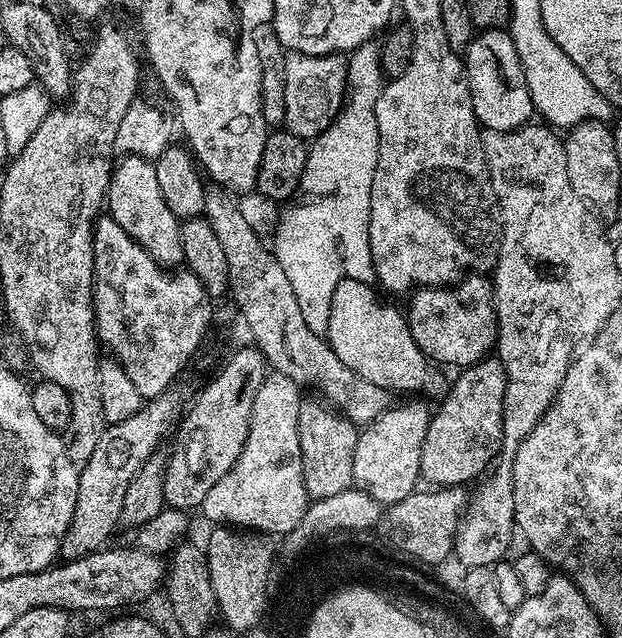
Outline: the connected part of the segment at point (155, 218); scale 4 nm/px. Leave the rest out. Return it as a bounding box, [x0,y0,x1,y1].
[107,156,184,267]

